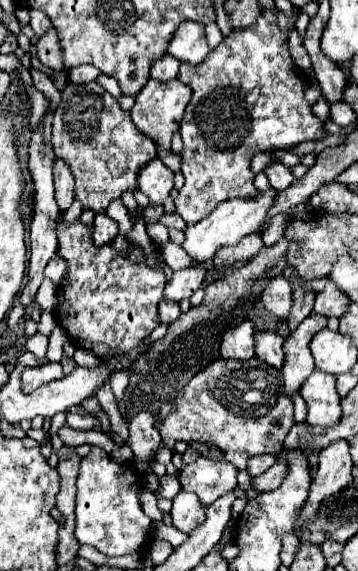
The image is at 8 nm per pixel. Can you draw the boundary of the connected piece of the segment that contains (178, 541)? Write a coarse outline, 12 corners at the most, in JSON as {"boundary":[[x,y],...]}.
{"boundary":[[153,521],[156,540],[168,541],[174,548],[189,534],[162,521]]}

